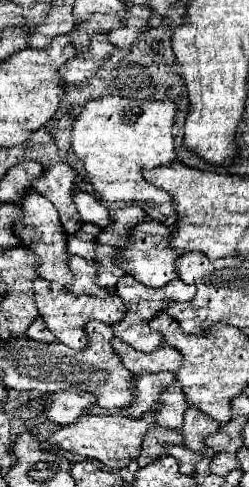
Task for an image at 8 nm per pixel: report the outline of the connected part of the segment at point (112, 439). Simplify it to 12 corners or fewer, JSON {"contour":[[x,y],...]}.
{"contour":[[86,415],[50,445],[128,467],[156,415]]}

